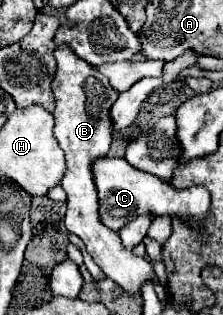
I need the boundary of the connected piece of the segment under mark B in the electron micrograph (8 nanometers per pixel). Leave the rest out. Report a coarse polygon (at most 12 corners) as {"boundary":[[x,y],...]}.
{"boundary":[[58,47],[54,137],[64,145],[64,225],[128,295],[160,283],[100,223],[88,163],[110,149],[118,93]]}

